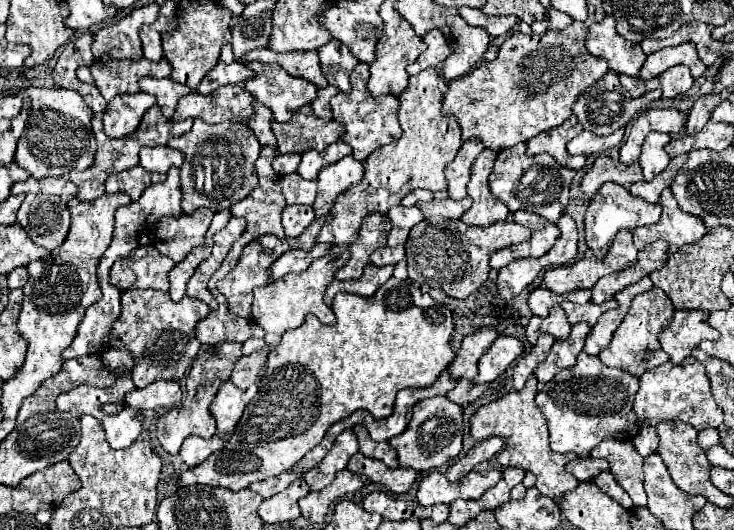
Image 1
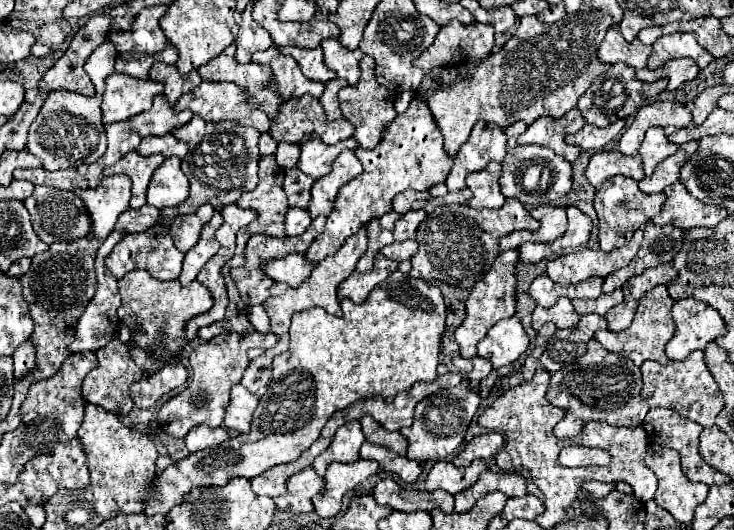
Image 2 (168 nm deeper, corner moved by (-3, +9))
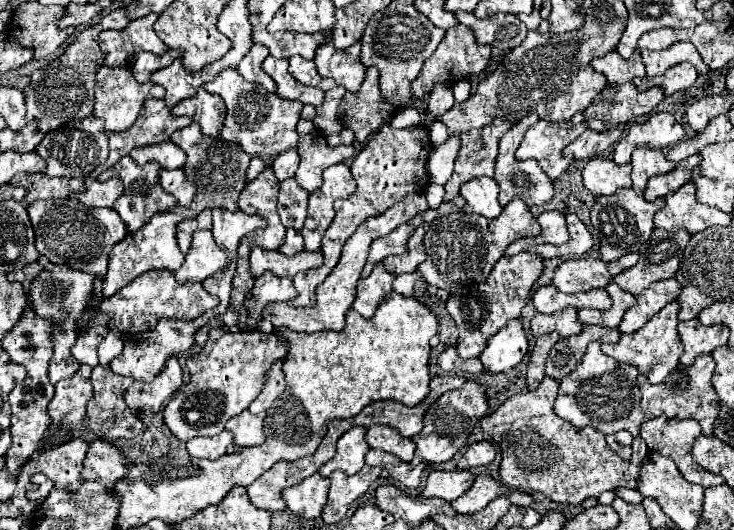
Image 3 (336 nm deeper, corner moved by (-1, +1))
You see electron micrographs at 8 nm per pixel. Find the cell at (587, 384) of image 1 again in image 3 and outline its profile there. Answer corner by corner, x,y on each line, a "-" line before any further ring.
593,341
587,347
585,357
577,363
575,371
569,373
559,387
559,395
555,399
555,413
569,421
575,429
593,427
603,435
617,433
627,429
631,435
639,433
639,427
645,419
639,399
641,391
637,387
637,369
633,365
625,365
601,353
601,343

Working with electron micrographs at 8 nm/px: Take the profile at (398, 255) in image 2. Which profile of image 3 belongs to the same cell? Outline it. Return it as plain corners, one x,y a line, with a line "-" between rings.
407,251
403,255
389,255
383,265
389,273
393,275
401,275
401,273
413,273
417,271
417,267
425,261
425,253
423,251

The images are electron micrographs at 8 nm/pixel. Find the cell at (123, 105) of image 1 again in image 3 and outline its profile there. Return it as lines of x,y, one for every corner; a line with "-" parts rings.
103,65
95,77
95,111
93,111
93,115
105,121
105,131
109,135
115,131
129,129
133,125
133,121
137,119
145,99
149,99
149,97
163,99
163,95
165,95
165,89
161,85
139,83
127,67
105,67

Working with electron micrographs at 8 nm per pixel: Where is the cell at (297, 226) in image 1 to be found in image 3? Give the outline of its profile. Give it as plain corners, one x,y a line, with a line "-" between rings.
287,229
287,239
279,249
283,255
297,255
303,251
303,241
301,241
301,233
295,229

